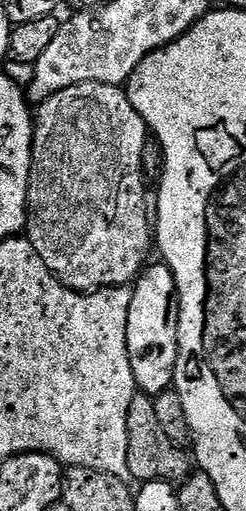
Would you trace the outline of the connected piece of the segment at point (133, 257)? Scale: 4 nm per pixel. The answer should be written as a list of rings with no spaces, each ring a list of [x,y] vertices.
[[[80,84],[68,86],[67,89],[60,90],[59,93],[52,95],[46,101],[39,103],[36,108],[36,115],[34,116],[34,145],[32,146],[32,166],[30,167],[30,185],[28,186],[28,206],[26,226],[24,229],[25,239],[32,242],[32,246],[36,250],[36,254],[40,254],[40,258],[44,258],[44,266],[48,266],[48,270],[54,277],[60,281],[64,286],[68,286],[74,292],[96,292],[99,288],[120,288],[123,286],[133,285],[134,281],[142,274],[143,268],[147,267],[148,259],[146,255],[149,254],[150,248],[152,252],[152,216],[146,213],[146,187],[147,181],[142,175],[142,155],[144,154],[144,146],[148,139],[148,129],[144,118],[132,106],[132,102],[127,98],[125,91],[116,85],[104,84]]]

